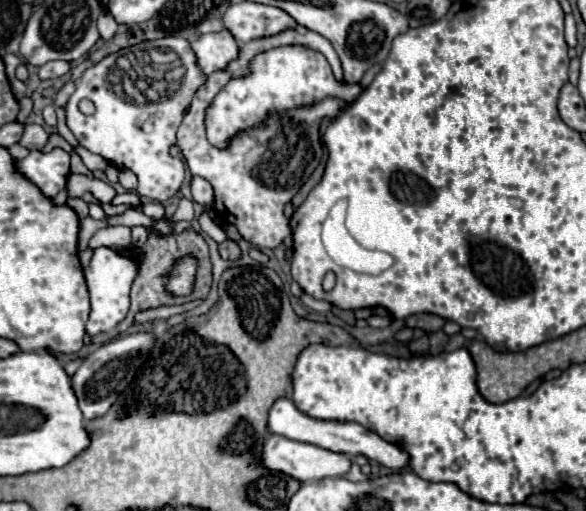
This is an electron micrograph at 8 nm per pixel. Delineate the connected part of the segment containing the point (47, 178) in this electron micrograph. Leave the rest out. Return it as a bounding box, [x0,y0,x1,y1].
[16,149,70,197]

